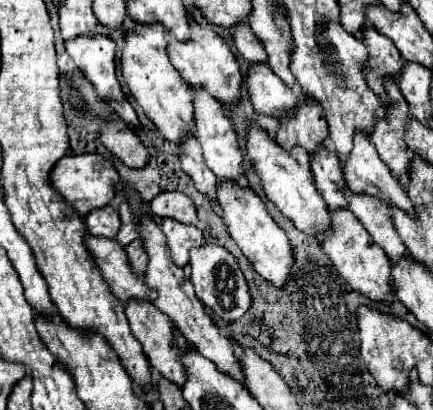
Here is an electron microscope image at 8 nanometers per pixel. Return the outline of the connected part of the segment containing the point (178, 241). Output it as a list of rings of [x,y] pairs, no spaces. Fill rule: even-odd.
[[[164,219],[162,233],[166,235],[170,257],[178,267],[184,267],[188,263],[188,251],[192,247],[204,245],[204,235],[198,227],[176,223],[176,219]]]

